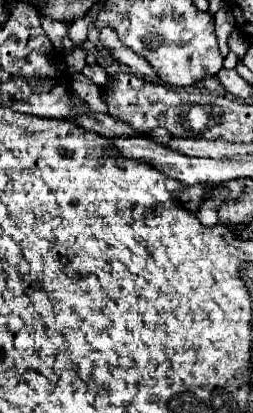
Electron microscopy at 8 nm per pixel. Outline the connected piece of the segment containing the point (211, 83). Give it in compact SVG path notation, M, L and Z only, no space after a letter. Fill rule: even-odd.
M218 77L200 79L200 81L194 83L194 87L198 87L198 89L208 89L208 91L212 91L212 93L216 93L216 95L224 95L224 93L226 93L226 89L224 89L222 83L218 81Z

